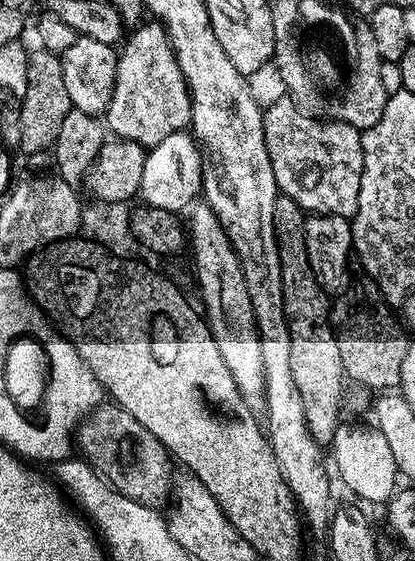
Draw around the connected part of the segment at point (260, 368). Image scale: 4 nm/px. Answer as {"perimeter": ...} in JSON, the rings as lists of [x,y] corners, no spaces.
{"perimeter":[[[200,203],[191,205],[192,214],[186,232],[190,237],[192,260],[196,263],[196,278],[200,282],[200,292],[204,295],[203,311],[206,313],[208,329],[218,342],[218,350],[222,350],[222,358],[230,374],[234,374],[238,390],[249,404],[258,406],[263,403],[264,396],[264,362],[260,331],[256,328],[256,319],[252,313],[242,262],[219,211],[211,203]]]}

